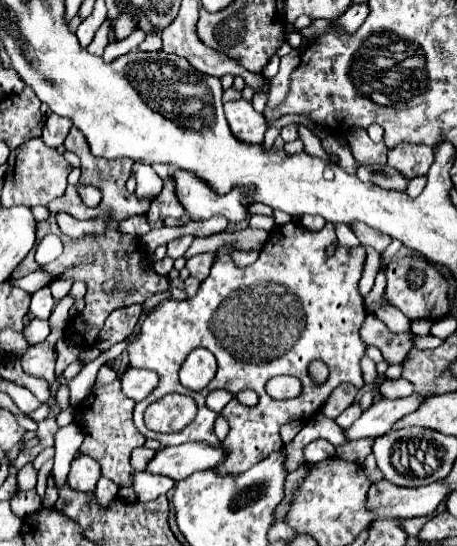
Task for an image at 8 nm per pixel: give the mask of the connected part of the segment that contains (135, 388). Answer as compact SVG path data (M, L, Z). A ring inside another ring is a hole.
M126 368L126 372L120 378L124 396L128 396L136 402L140 402L140 400L144 400L144 396L148 396L148 392L156 386L156 380L158 380L156 372L136 370L136 368Z

